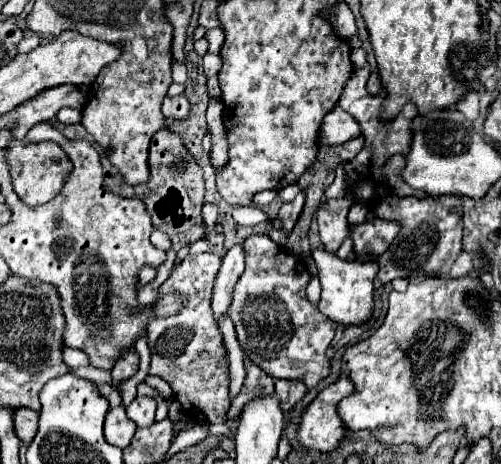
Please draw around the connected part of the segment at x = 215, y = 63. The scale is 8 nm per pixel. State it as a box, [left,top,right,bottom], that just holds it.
[203,53,222,77]

